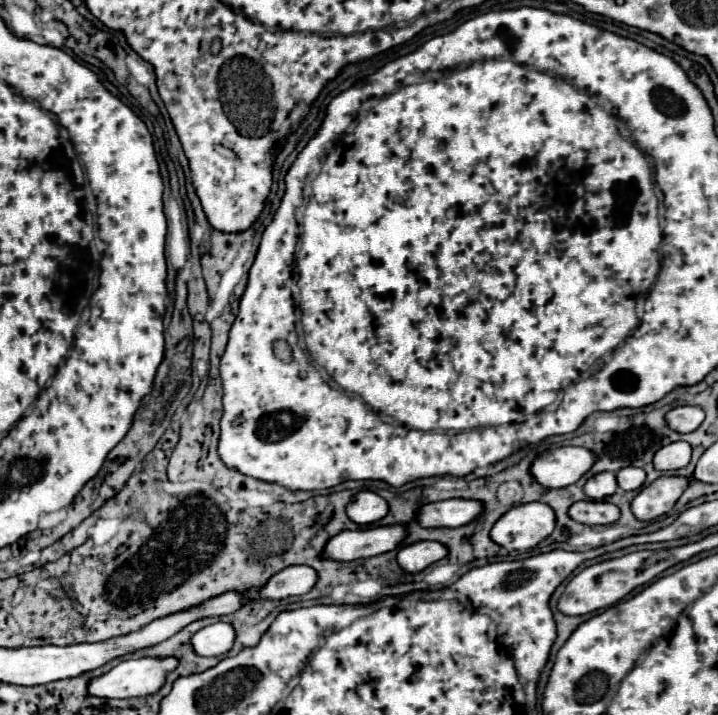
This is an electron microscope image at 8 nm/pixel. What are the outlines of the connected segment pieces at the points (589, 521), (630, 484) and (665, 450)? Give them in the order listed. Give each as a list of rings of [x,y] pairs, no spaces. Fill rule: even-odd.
[[[585,500],[585,502],[575,502],[569,508],[569,516],[575,522],[581,522],[585,526],[595,526],[595,524],[613,524],[619,520],[619,508],[609,502],[595,502],[595,500]]]
[[[627,466],[617,472],[617,484],[623,490],[639,490],[643,486],[643,482],[645,482],[645,472],[641,468]]]
[[[671,442],[655,452],[653,464],[657,470],[679,470],[691,460],[691,446],[687,442]]]

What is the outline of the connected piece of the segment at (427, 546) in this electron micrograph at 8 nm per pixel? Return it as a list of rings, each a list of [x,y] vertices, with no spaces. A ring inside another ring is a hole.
[[[415,542],[397,550],[397,564],[405,572],[421,572],[447,556],[447,548],[439,542]]]

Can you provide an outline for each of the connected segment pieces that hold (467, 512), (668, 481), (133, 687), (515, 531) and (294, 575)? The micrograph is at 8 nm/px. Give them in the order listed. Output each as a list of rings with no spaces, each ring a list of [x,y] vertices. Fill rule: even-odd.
[[[441,500],[419,508],[417,522],[423,528],[455,528],[479,516],[483,506],[475,500]]]
[[[661,476],[647,484],[631,502],[631,512],[639,520],[653,520],[673,508],[679,496],[687,490],[689,480],[685,476]]]
[[[175,658],[123,660],[109,672],[91,678],[87,692],[89,696],[97,698],[131,698],[155,694],[163,686],[165,674],[175,670],[175,666]]]
[[[543,502],[517,504],[491,528],[491,540],[505,550],[529,550],[555,528],[555,512]]]
[[[289,566],[273,574],[267,584],[263,584],[255,598],[257,600],[281,600],[287,596],[299,596],[309,592],[317,582],[315,570],[309,566]]]

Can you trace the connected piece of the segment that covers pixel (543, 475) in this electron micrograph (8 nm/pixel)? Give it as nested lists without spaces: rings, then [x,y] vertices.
[[[561,446],[539,454],[531,466],[529,474],[545,488],[563,488],[575,484],[595,462],[595,456],[577,446]]]

